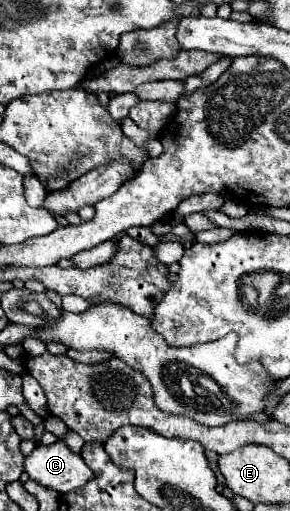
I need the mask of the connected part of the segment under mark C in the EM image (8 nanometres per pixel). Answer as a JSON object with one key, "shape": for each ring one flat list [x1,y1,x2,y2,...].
{"shape":[[63,441,37,445,25,459,25,473,57,493,75,491,93,477,93,471,85,465,81,455,73,453]]}

